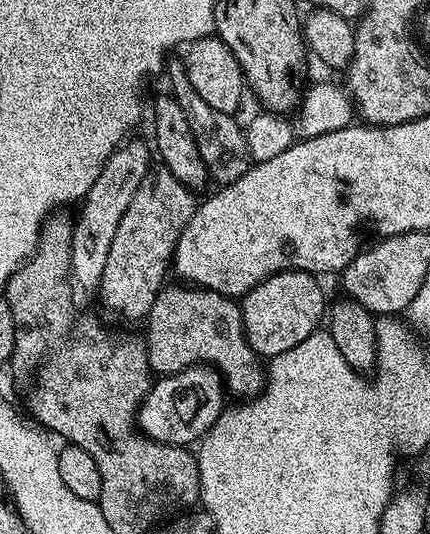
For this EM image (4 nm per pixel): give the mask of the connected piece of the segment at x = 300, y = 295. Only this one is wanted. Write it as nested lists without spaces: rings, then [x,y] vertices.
[[[282,270],[280,274],[269,276],[261,284],[253,287],[241,299],[243,311],[243,327],[247,337],[247,345],[264,360],[281,356],[281,352],[289,352],[289,348],[297,348],[305,336],[314,334],[320,329],[325,318],[325,302],[323,306],[323,290],[319,287],[320,279],[314,274],[306,274],[303,270]]]

